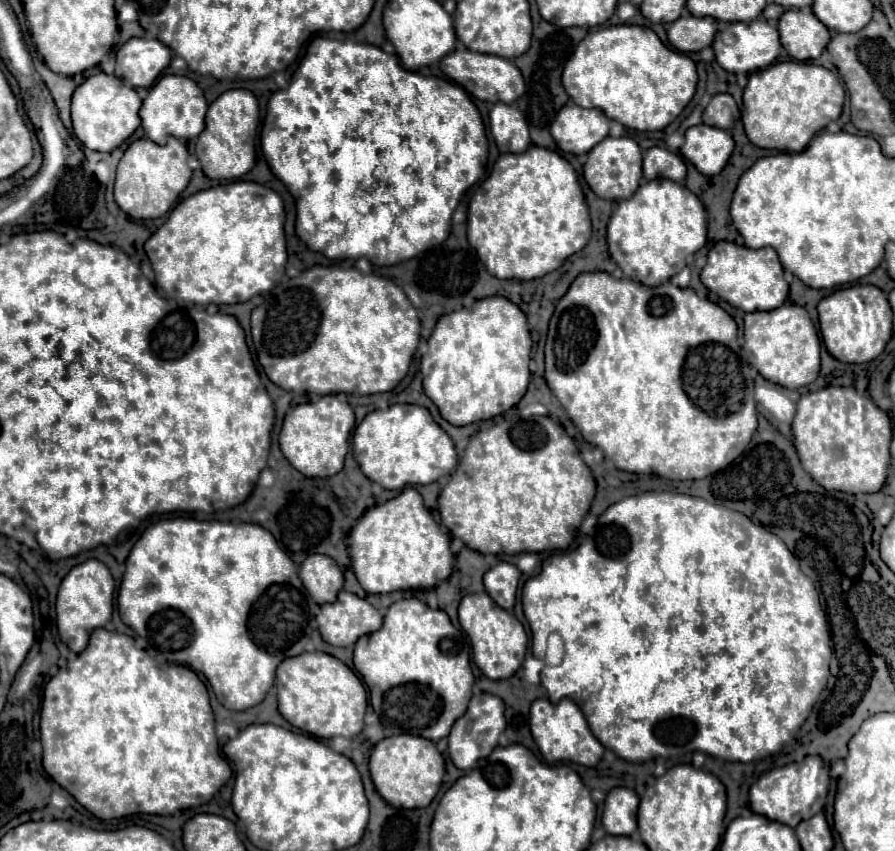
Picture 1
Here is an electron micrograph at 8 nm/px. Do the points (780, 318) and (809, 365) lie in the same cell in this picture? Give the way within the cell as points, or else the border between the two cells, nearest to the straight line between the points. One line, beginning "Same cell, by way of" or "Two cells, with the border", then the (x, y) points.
Same cell, by way of (791, 311), (812, 338)

